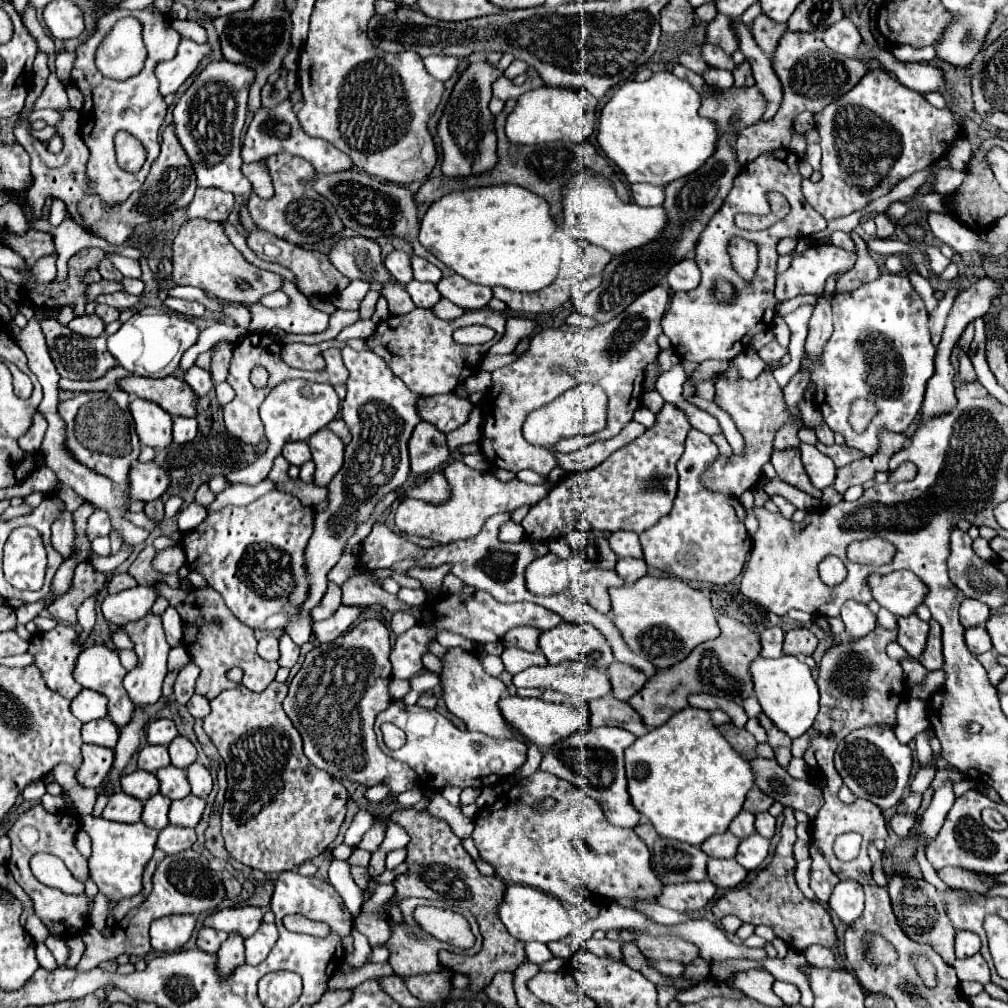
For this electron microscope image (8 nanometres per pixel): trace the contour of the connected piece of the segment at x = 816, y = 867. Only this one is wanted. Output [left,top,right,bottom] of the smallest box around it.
[809,846,839,904]

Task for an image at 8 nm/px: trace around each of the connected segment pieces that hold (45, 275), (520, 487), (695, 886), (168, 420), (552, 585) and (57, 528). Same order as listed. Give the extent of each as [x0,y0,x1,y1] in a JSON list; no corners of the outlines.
[[31,252,57,284],[395,461,553,544],[657,880,717,912],[131,398,173,450],[527,552,569,594],[51,510,77,554]]

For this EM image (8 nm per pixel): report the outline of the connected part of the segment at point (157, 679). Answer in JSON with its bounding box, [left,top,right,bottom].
[123,612,169,708]

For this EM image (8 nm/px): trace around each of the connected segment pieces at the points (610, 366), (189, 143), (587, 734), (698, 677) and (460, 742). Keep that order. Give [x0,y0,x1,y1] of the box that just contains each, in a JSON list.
[[481,286,669,476],[173,60,253,202],[539,728,641,828],[629,616,761,730],[375,700,527,790]]

